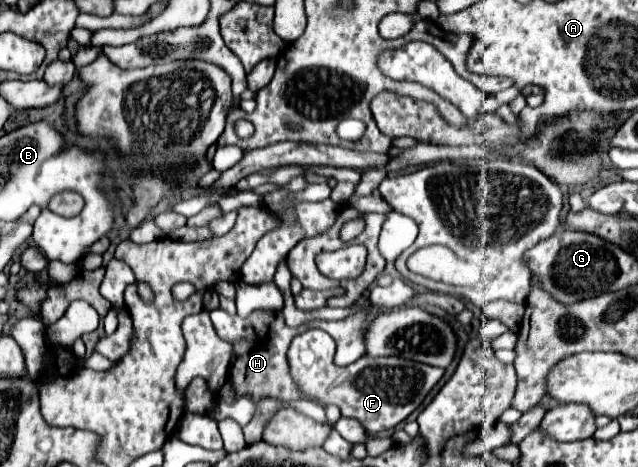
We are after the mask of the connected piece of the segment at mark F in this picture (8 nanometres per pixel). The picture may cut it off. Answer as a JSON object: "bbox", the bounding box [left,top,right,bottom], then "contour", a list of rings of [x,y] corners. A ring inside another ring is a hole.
{"bbox":[288,329,444,433],"contour":[[[308,329],[296,335],[288,349],[288,363],[292,377],[304,393],[318,399],[324,405],[338,405],[344,417],[358,419],[368,433],[380,433],[394,429],[402,423],[430,393],[430,389],[442,379],[444,369],[426,363],[408,361],[402,357],[370,357],[364,355],[348,367],[338,367],[328,355],[328,333],[322,329]]]}

